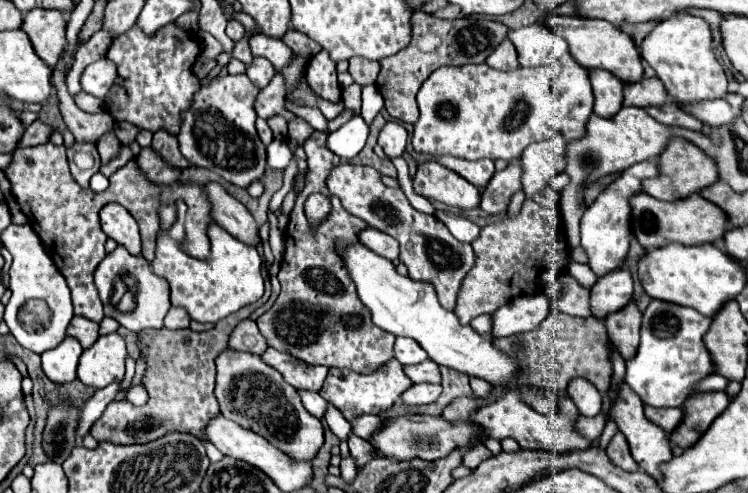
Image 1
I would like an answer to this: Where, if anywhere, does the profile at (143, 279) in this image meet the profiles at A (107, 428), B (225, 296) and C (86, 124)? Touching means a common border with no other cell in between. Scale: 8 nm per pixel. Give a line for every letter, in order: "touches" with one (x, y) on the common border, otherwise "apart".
A: touches (150, 328)
B: touches (165, 279)
C: apart

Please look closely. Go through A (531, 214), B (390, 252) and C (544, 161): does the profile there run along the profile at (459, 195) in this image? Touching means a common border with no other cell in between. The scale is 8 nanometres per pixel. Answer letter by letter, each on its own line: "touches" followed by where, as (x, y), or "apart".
A: apart
B: apart
C: apart

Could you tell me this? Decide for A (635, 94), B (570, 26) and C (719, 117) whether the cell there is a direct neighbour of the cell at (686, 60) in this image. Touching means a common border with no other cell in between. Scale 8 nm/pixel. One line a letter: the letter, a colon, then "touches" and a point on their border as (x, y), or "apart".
A: touches (664, 87)
B: touches (640, 53)
C: touches (704, 99)

